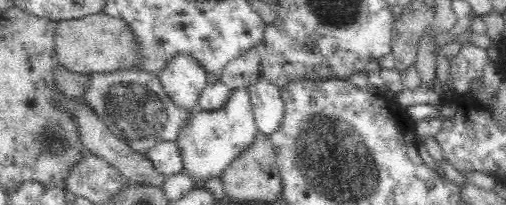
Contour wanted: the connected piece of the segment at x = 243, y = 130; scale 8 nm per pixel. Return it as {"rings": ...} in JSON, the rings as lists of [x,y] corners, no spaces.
{"rings":[[[249,86],[236,87],[228,93],[223,107],[216,110],[195,110],[189,123],[177,135],[177,146],[183,156],[183,170],[193,178],[194,183],[220,177],[221,172],[256,138]]]}

